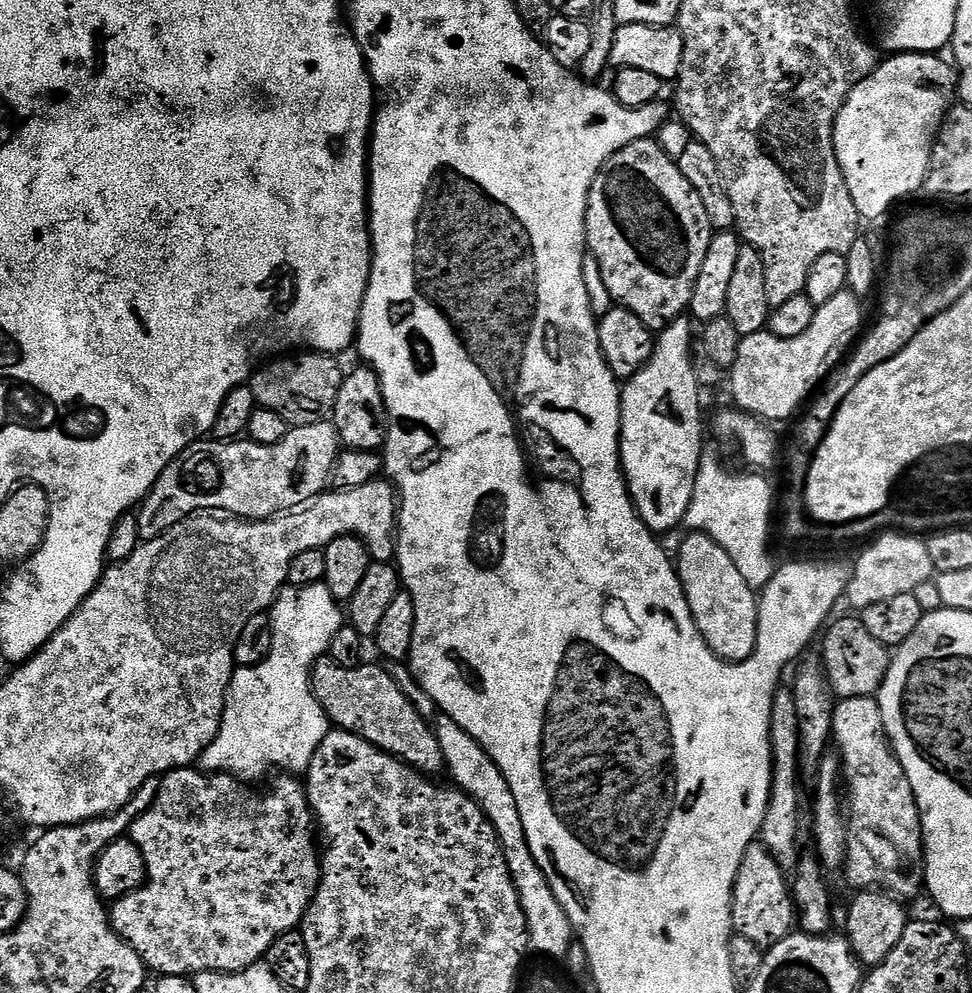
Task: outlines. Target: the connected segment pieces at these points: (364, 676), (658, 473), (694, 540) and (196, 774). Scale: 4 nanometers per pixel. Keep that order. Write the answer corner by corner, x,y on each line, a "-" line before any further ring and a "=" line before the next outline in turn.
321,658
312,665
312,693
322,706
324,713
327,714
329,721
337,729
370,742
378,750
385,752
387,756
395,756
396,759
429,778
435,777
435,772
445,771
442,746
438,742
433,725
419,713
413,702
410,702
410,698
400,688
400,684
394,682
394,678
386,668
383,669
371,662
365,662
356,668
347,668
338,666
338,662
330,658
=
681,318
663,329
650,362
626,381
620,394
620,467
636,513
657,534
684,524
700,458
706,451
706,424
700,421
702,389
692,366
691,326
=
689,531
688,537
680,544
680,553
675,553
676,573
686,594
690,614
707,644
715,656
721,656
731,664
742,662
754,654
758,638
758,622
761,605
757,593
742,578
742,573
714,538
705,532
=
195,767
177,768
175,772
167,773
160,780
160,789
156,800
136,821
132,823
130,838
142,850
142,858
146,858
148,867
148,882
136,892
115,901
110,908
112,928
126,943
140,955
145,965
152,968
160,976
187,976
195,977
198,972
244,972
248,968
261,963
267,957
270,946
282,934
297,931
304,923
304,916
308,913
308,904
314,898
316,887
320,884
321,853
316,852
314,836
314,813
308,805
308,793
305,785
300,784
295,775
280,774
273,782
273,792
263,796
255,792
255,787
241,782
235,776
226,776
223,772
211,774
197,770

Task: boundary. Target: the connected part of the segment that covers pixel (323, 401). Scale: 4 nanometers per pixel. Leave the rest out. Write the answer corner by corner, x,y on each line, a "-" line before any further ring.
304,350
265,363
253,372
250,381
257,405
266,410
274,410
274,414
282,414
282,418
286,418
293,429
327,421
332,415
338,390
346,375
345,369
340,369
336,360
339,359
327,352

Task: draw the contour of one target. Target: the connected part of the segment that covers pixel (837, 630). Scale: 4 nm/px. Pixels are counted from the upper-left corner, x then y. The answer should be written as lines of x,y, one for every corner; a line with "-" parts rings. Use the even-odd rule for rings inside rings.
855,615
848,616
845,620
835,620
827,625
823,633
824,641
823,636
819,641
821,652
818,656
822,661
824,674
828,677
828,685
840,700
875,697
888,673
889,649
878,642
878,638
873,638
870,630
866,630
866,626

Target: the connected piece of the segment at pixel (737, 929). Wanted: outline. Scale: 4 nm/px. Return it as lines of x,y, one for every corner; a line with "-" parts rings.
754,842
742,854
742,862
738,866
736,881
732,887
732,930
737,936
748,936
750,942
754,942
758,947
765,950
773,948
782,938
789,936
788,928
784,924
793,923
794,905
789,883
785,880
784,872
779,860
773,856
772,851
764,847
763,843

